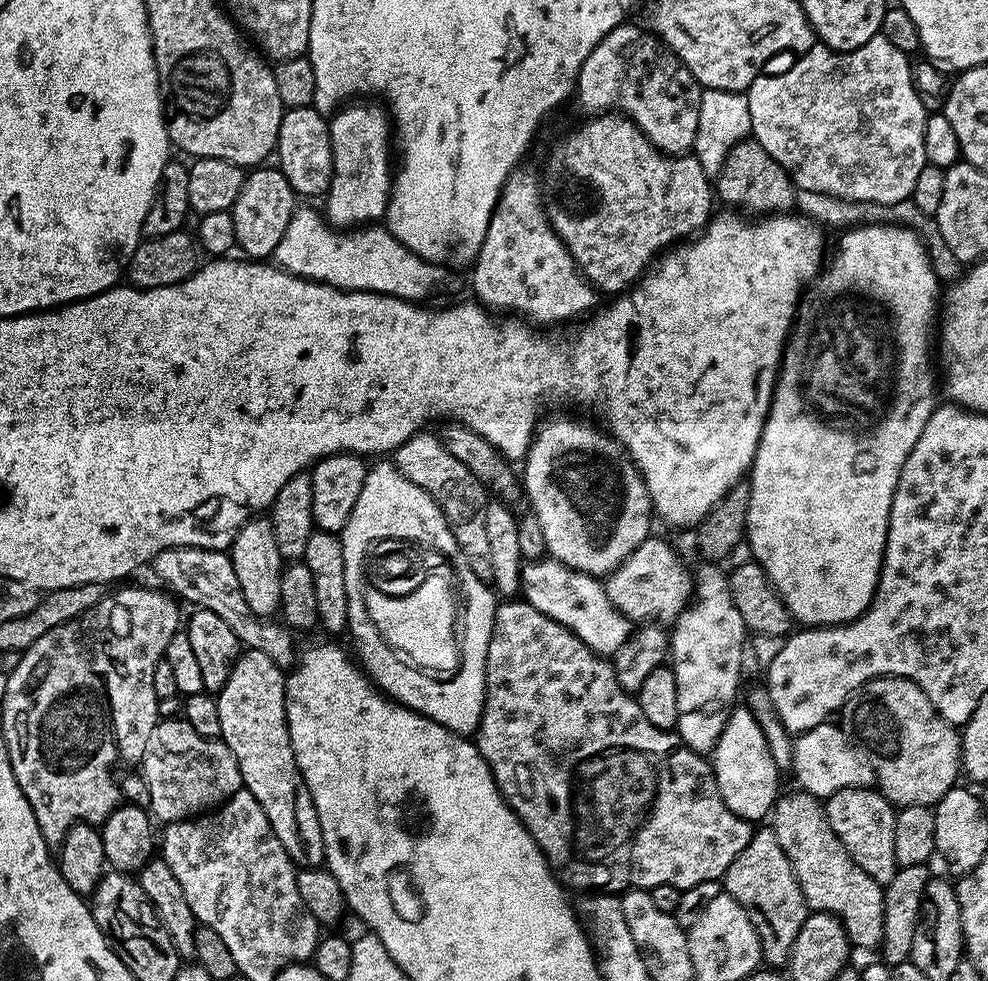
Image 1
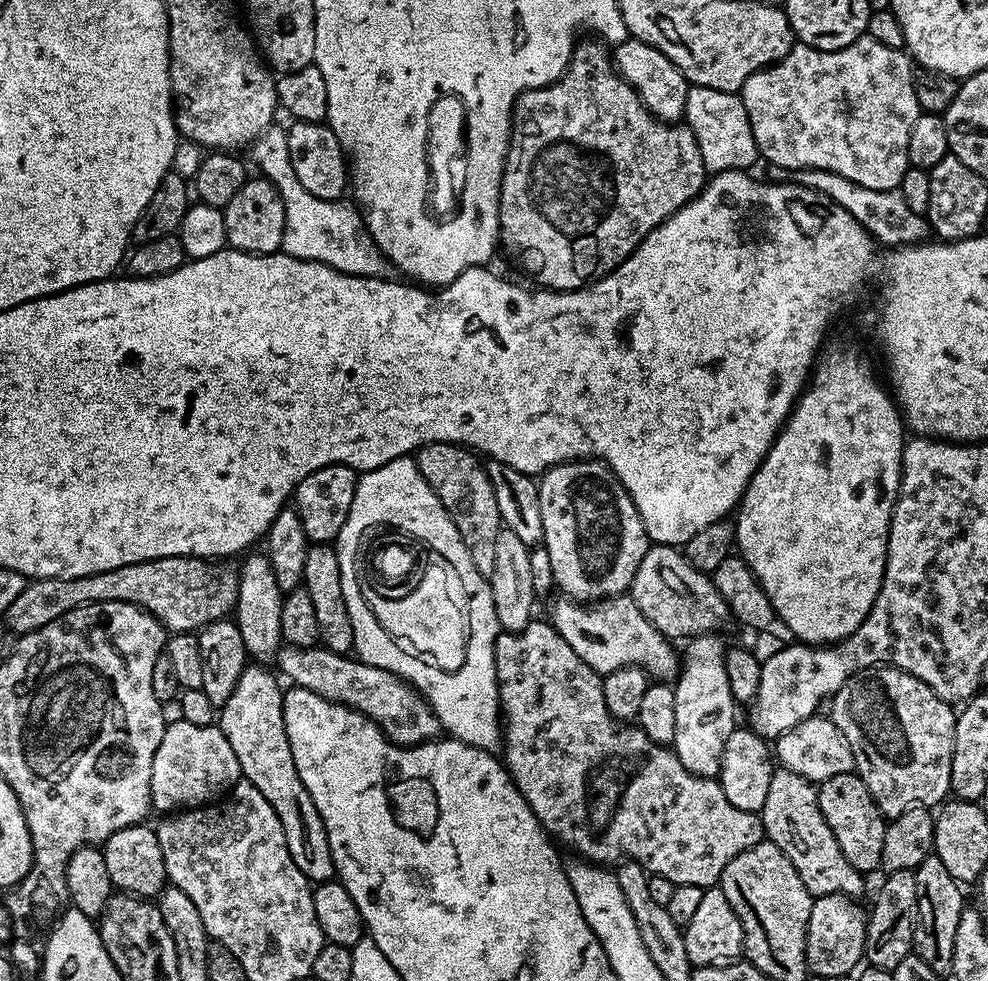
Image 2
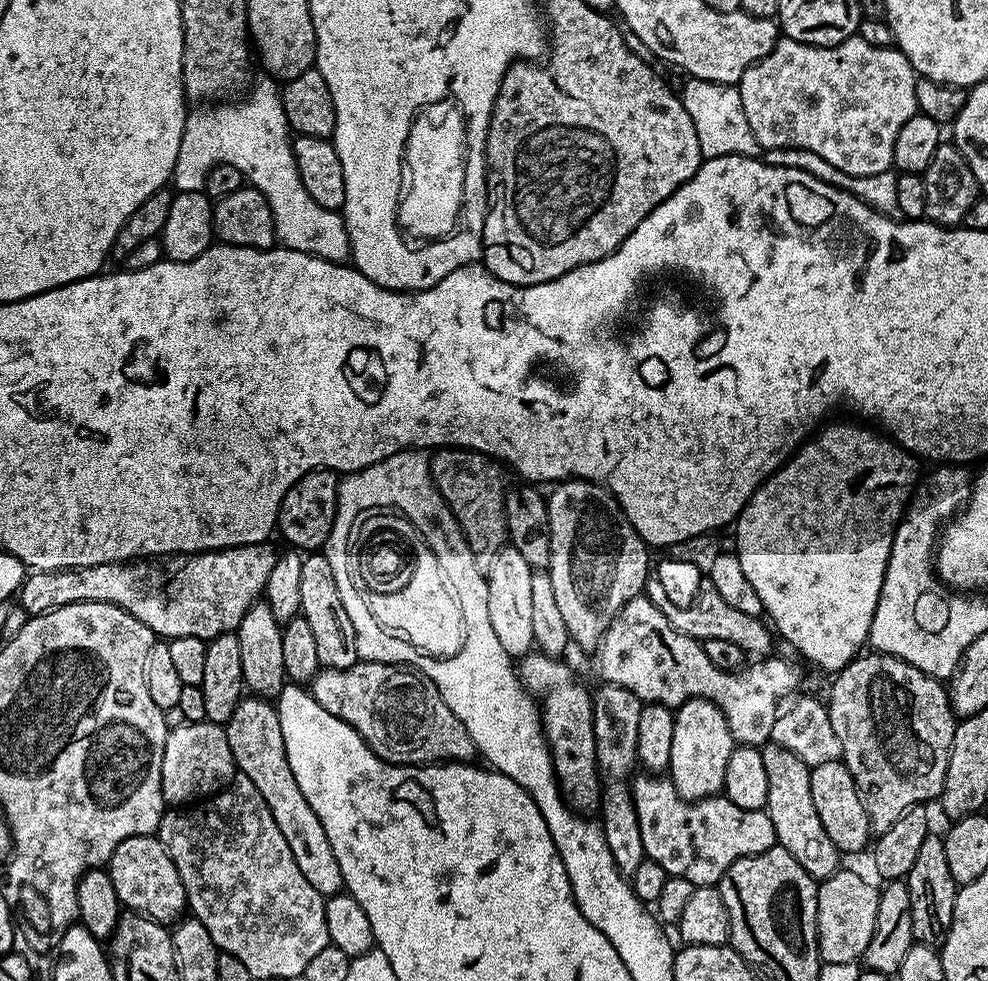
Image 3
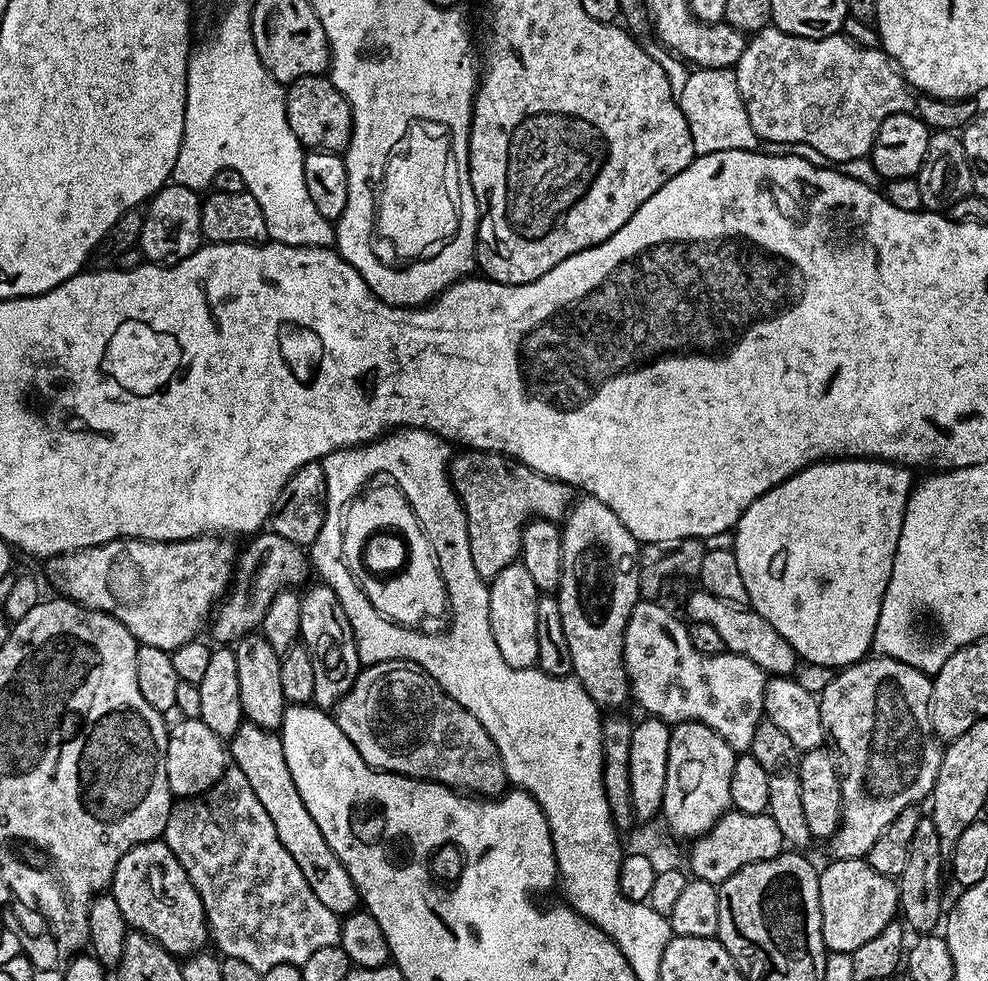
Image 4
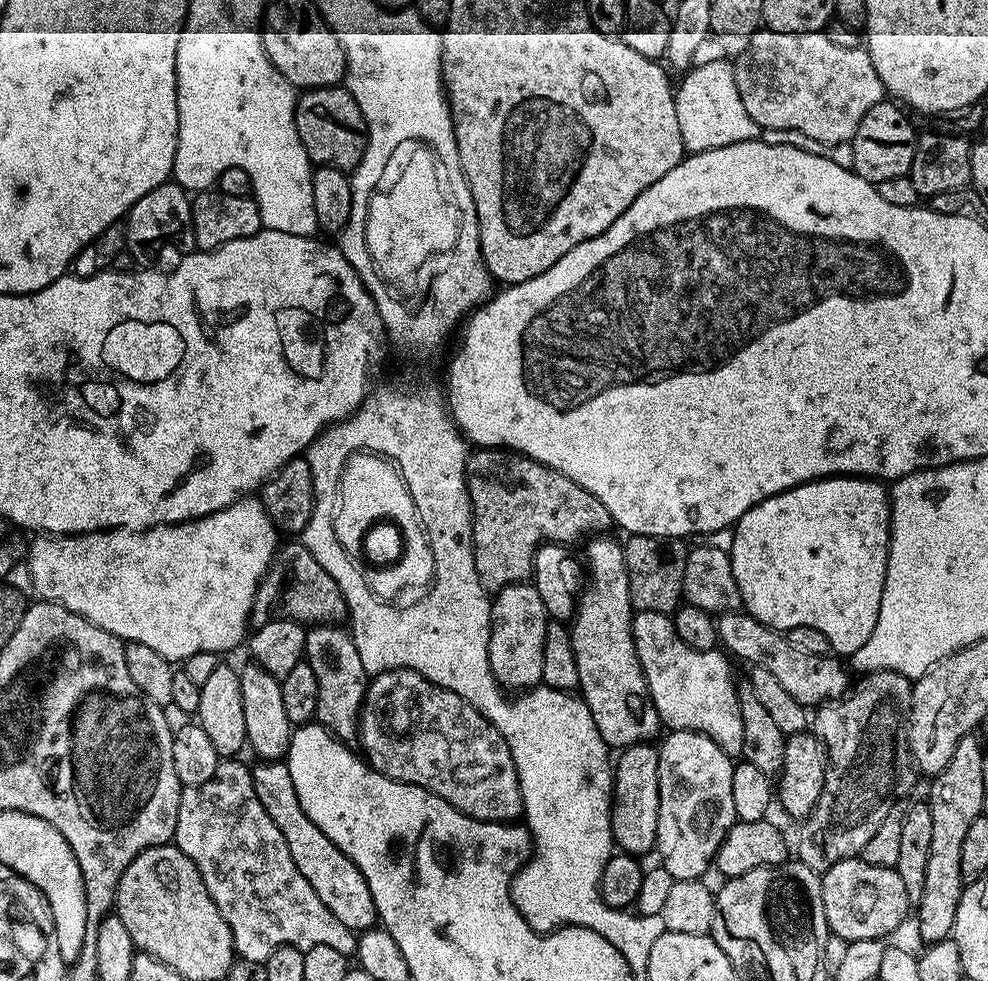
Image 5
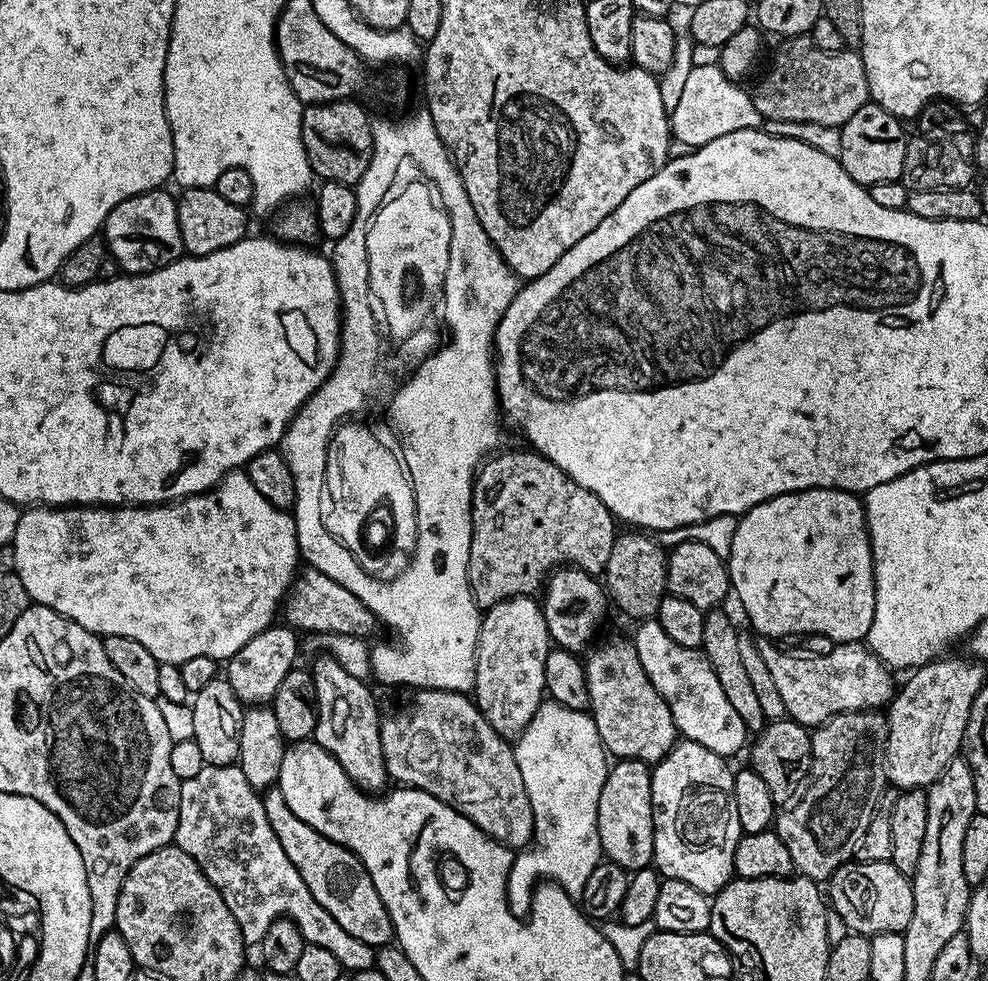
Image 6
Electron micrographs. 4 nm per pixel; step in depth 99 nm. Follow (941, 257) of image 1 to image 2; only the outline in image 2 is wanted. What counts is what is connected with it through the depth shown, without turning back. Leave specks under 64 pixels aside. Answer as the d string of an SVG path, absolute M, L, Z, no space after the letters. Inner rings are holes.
M777 164L765 165L765 179L775 184L798 184L808 189L816 189L826 194L834 202L838 202L843 209L857 218L859 224L866 229L877 243L887 247L909 247L923 243L930 234L930 225L924 216L914 213L906 203L900 189L869 190L848 178L834 174L832 171L818 170L817 168L786 168Z

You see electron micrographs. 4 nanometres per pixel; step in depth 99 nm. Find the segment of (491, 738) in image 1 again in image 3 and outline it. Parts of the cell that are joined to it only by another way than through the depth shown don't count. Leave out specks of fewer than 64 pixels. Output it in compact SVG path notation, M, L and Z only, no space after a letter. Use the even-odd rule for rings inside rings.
M531 651L518 664L521 684L533 697L542 699L542 723L548 748L552 751L552 765L560 795L568 807L581 813L592 814L600 806L600 774L596 766L596 746L592 725L592 692L572 673L568 664L555 656L544 656ZM660 774L640 775L633 779L632 797L638 814L638 826L642 830L644 854L647 859L658 862L658 866L662 866L669 876L686 878L686 882L697 886L716 886L726 870L734 866L734 862L777 847L774 822L770 822L764 808L742 810L742 806L734 806L734 802L730 802L723 794L708 796L704 800L684 800L671 779Z

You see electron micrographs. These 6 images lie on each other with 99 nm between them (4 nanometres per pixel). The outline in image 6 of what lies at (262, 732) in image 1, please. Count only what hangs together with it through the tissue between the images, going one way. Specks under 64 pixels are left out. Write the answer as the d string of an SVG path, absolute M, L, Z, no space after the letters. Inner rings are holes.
M273 786L263 793L266 818L270 818L270 826L274 826L274 834L278 834L278 842L282 842L282 850L286 850L286 858L294 862L294 870L302 874L302 882L306 882L306 890L314 894L314 902L346 930L346 934L354 934L361 942L366 942L374 949L393 943L394 933L390 914L386 906L382 906L382 898L378 898L378 890L374 890L374 882L370 882L370 874L366 866L354 853L343 848L338 842L318 834L290 806L286 806L286 798L282 798L279 786Z

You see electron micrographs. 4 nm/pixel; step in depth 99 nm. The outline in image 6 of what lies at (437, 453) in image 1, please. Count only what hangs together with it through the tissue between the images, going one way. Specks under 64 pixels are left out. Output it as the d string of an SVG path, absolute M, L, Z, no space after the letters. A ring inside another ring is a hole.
M535 450L504 451L489 455L481 463L476 481L472 484L468 581L476 604L482 610L493 608L498 602L510 598L535 597L543 589L548 577L561 566L580 568L593 574L603 573L606 562L610 562L610 550L614 550L618 535L618 521L612 511L594 493L578 486L574 478L554 466L554 462Z

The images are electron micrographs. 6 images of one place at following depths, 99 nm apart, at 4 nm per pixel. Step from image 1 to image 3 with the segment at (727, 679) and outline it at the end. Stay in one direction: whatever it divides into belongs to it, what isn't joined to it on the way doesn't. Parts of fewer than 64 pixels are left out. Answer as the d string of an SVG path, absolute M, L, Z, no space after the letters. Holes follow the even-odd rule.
M687 700L681 708L675 709L675 713L674 738L666 769L672 785L684 800L704 800L708 796L721 795L726 778L726 762L730 762L734 747L730 726L722 710L718 710L718 706L709 700Z

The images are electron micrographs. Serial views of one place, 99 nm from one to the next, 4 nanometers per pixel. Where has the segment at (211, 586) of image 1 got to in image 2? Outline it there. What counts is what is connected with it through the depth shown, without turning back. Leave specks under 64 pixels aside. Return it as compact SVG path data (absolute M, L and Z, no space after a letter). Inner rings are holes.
M323 646L314 648L281 647L276 654L274 664L275 667L280 667L281 673L279 672L279 675L285 681L287 681L286 679L292 680L288 682L291 682L295 687L305 688L330 702L344 704L356 712L361 712L363 716L374 721L380 727L380 731L394 744L403 744L405 746L422 744L425 740L435 740L441 735L440 720L432 712L428 701L412 685L404 680L399 680L394 674L390 674L390 670L382 670L378 666L363 664L358 658L353 658L348 654L332 652L329 648Z

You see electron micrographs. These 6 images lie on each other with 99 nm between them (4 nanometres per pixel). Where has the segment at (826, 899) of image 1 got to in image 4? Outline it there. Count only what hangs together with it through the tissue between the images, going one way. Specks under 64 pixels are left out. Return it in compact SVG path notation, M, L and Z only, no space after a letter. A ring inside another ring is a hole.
M766 718L761 720L758 730L754 730L754 742L750 754L758 758L762 770L766 770L766 779L770 785L768 812L778 822L778 830L782 830L785 845L796 850L804 850L808 843L813 843L810 826L806 826L806 814L802 814L802 782L798 782L798 770L802 753L796 749L794 742L774 722Z

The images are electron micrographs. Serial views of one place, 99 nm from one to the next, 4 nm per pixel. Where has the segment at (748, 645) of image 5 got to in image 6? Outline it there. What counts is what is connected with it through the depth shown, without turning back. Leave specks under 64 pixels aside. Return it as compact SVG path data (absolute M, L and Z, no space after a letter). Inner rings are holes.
M764 638L758 643L758 654L766 661L770 675L774 677L778 694L786 705L788 716L812 730L827 720L833 720L843 712L863 712L865 710L880 710L891 704L892 697L898 691L897 681L892 681L893 669L883 664L868 648L867 643L836 644L829 652L791 652L788 648L779 648L779 643Z

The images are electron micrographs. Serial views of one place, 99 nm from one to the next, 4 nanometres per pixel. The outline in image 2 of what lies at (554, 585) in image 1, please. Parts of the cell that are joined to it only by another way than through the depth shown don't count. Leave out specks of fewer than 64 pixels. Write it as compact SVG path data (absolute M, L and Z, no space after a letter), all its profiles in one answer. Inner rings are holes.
M631 595L610 596L607 600L588 603L560 598L552 608L550 623L556 627L558 634L562 634L562 638L566 638L568 645L574 649L574 654L578 654L578 658L582 658L582 662L586 662L586 666L595 672L613 672L629 664L644 669L649 677L657 681L668 682L682 667L677 649L676 652L672 649L675 648L673 641L648 621L646 614L638 610Z

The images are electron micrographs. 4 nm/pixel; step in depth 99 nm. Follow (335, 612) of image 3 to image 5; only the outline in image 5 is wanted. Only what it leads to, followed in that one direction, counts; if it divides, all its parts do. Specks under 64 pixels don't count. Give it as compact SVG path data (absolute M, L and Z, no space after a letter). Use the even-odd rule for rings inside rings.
M318 624L307 629L308 637L304 647L304 660L318 677L318 710L316 720L332 733L338 740L352 742L360 731L360 707L364 705L364 693L368 691L370 679L362 666L362 658L358 658L358 646L354 646L354 638L347 627L334 624Z

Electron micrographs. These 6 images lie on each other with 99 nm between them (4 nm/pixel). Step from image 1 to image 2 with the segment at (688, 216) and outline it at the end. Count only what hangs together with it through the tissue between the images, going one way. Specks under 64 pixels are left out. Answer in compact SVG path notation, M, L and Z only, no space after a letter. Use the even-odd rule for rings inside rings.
M592 40L586 41L585 44L584 41L577 43L572 51L568 69L555 82L544 88L532 88L517 98L516 105L512 108L512 137L508 143L500 183L500 234L503 247L505 244L508 248L529 252L528 261L524 264L525 270L540 283L537 285L541 289L553 292L572 292L576 288L585 288L593 280L600 280L613 272L644 241L646 234L653 232L663 220L669 220L677 210L691 202L704 189L706 183L702 153L687 123L659 120L640 101L635 90L620 77L609 49L603 43Z

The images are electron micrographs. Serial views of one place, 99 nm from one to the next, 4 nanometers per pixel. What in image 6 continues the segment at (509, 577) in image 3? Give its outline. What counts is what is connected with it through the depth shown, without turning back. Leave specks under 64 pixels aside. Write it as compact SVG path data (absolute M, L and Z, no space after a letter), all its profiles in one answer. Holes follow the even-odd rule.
M510 598L483 613L476 647L476 687L474 699L480 713L499 736L515 738L545 703L546 654L550 641L546 618L539 599Z

